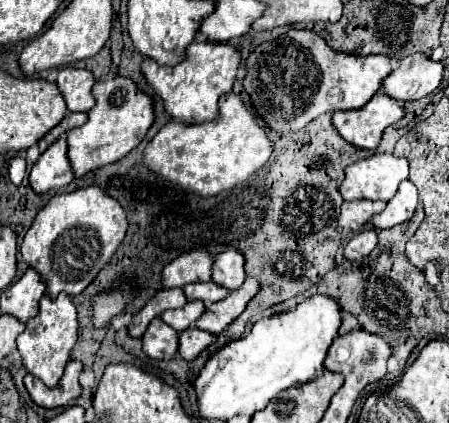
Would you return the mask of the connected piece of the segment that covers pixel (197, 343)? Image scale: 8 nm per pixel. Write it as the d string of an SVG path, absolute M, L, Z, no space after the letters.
M190 326L186 332L180 332L180 350L178 350L178 354L184 360L194 360L196 356L200 356L202 350L206 350L214 342L216 342L214 334L204 332L196 326Z

